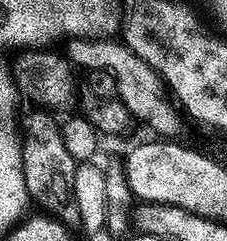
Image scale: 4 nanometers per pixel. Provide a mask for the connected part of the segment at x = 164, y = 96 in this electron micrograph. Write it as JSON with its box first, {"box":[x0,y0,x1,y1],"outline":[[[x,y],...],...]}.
{"box":[66,38,182,138],"outline":[[[72,38],[67,41],[66,56],[77,69],[107,70],[116,78],[116,96],[125,104],[126,110],[132,114],[133,121],[145,124],[156,131],[160,138],[176,138],[180,132],[180,116],[182,112],[174,103],[169,89],[159,73],[116,38]]]}

